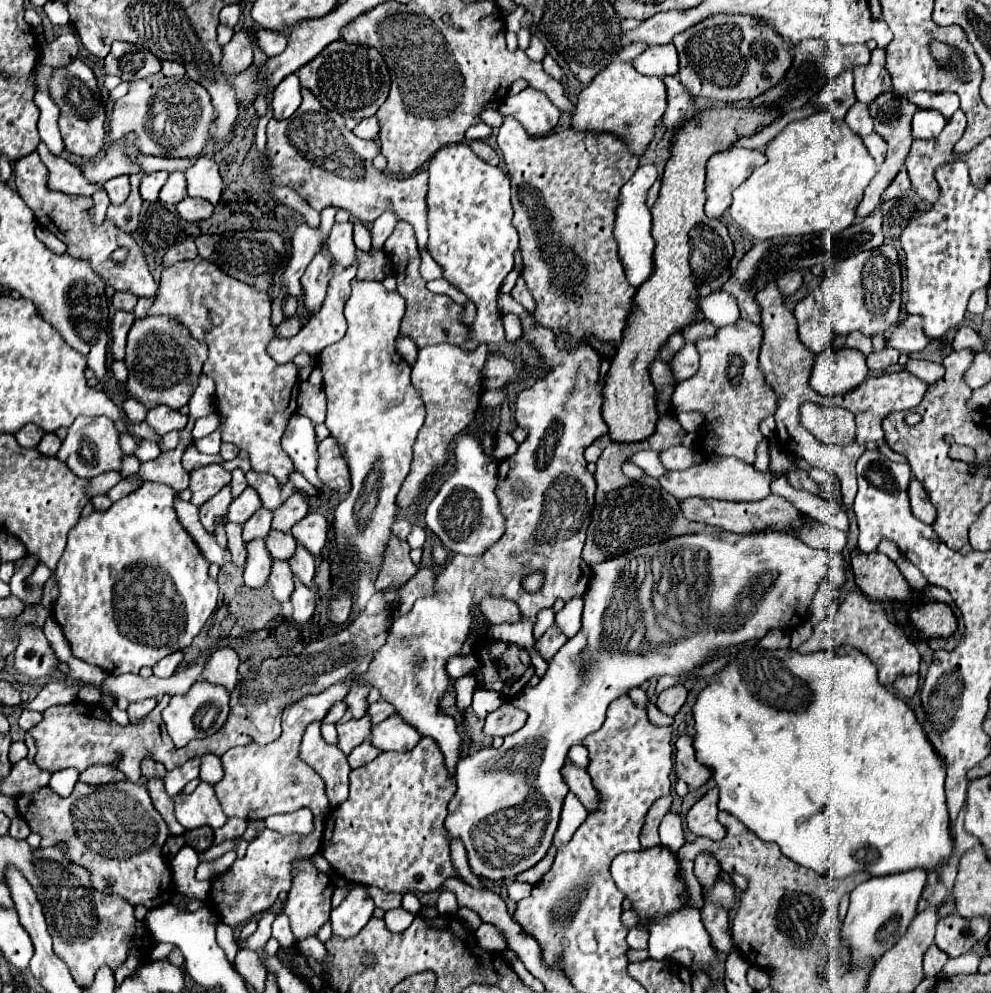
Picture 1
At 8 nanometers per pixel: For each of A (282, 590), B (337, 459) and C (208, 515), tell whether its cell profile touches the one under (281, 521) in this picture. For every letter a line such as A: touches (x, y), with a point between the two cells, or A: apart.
A: apart
B: apart
C: apart

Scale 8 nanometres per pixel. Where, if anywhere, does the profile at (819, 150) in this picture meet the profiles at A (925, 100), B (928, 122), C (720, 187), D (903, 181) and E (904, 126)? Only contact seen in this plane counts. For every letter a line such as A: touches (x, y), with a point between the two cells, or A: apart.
A: apart
B: apart
C: touches (748, 176)
D: apart
E: touches (864, 193)

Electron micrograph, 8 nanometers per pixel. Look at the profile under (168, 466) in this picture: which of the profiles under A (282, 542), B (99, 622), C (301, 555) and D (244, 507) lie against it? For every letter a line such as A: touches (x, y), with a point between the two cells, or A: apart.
A: apart
B: touches (162, 483)
C: apart
D: apart

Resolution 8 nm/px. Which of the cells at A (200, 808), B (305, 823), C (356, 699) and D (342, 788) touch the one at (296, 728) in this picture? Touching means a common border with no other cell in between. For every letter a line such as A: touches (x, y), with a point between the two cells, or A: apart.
A: touches (220, 802)
B: touches (292, 811)
C: touches (348, 692)
D: touches (310, 767)

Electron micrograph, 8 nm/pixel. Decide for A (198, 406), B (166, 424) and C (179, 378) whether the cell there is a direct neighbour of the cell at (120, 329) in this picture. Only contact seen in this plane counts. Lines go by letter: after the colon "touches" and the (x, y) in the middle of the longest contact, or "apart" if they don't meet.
A: apart
B: apart
C: touches (126, 339)

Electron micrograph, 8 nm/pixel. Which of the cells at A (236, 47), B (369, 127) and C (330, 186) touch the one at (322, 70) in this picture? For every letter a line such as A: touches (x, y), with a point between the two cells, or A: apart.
A: apart
B: touches (366, 118)
C: touches (322, 104)

